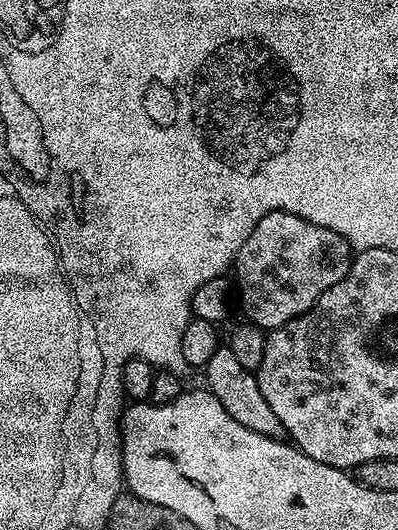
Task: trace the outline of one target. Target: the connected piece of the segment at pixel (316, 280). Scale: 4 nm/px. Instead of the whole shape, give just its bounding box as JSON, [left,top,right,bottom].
[234,211,354,331]

